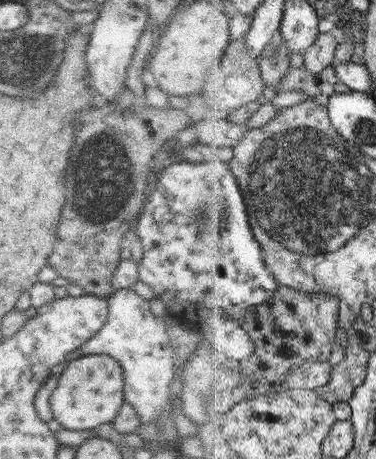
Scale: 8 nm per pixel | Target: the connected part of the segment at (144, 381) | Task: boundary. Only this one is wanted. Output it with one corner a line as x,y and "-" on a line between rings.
132,287
118,289
108,299
106,323
76,352
66,354
64,360
67,363
88,354
108,354
117,359
123,369
123,399
138,411
140,423
148,423
177,404
170,395
169,388
176,366
175,351
160,318
150,312
148,301
139,297

